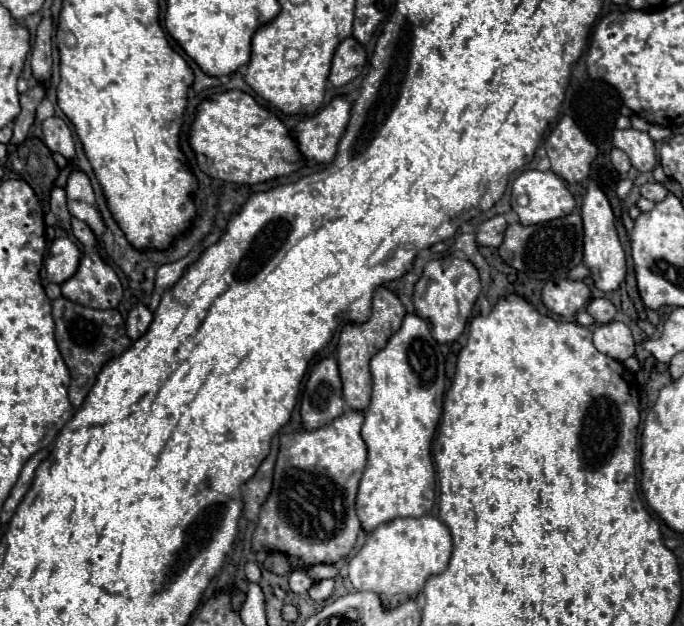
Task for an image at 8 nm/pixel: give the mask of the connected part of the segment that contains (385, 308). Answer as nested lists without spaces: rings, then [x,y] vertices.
[[[378,287],[374,293],[374,305],[372,305],[370,319],[364,323],[346,323],[342,327],[340,337],[338,337],[338,369],[340,369],[342,387],[344,387],[342,395],[344,395],[344,401],[350,405],[350,409],[364,411],[368,407],[370,395],[372,395],[372,377],[370,377],[368,363],[372,355],[378,353],[386,345],[386,339],[394,331],[398,331],[404,315],[406,315],[406,309],[400,303],[400,299],[390,289]]]

